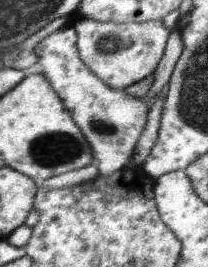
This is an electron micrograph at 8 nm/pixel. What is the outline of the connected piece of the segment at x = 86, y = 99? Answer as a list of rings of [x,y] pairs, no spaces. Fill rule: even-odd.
[[[72,23],[64,25],[37,44],[37,64],[41,64],[43,76],[91,145],[98,174],[109,176],[121,169],[132,156],[147,122],[148,100],[128,95],[124,88],[113,88],[101,82],[79,58],[76,40],[77,33]]]

